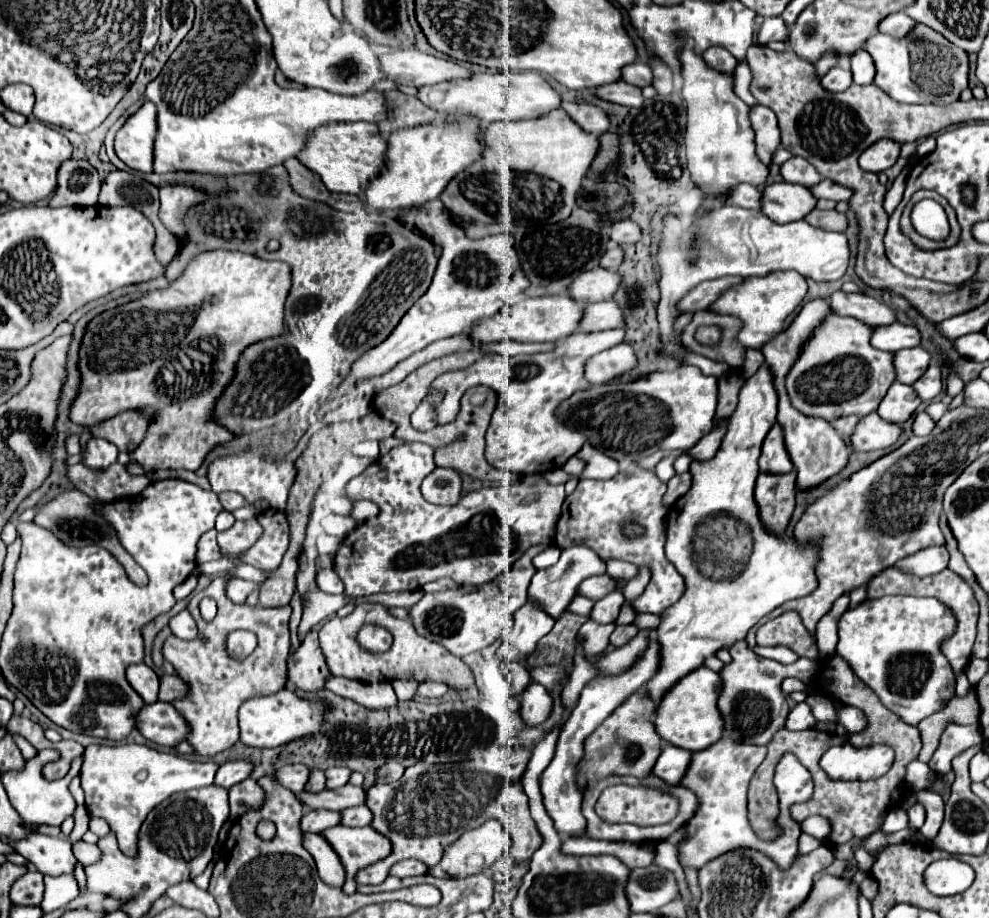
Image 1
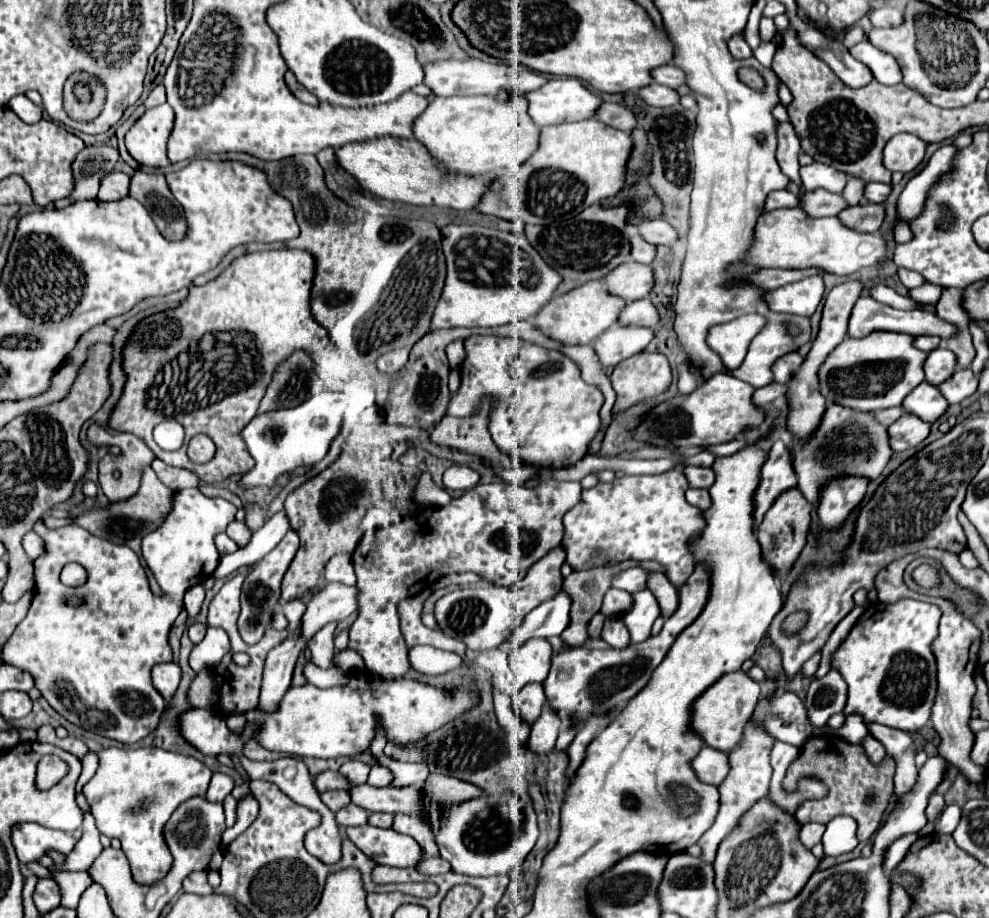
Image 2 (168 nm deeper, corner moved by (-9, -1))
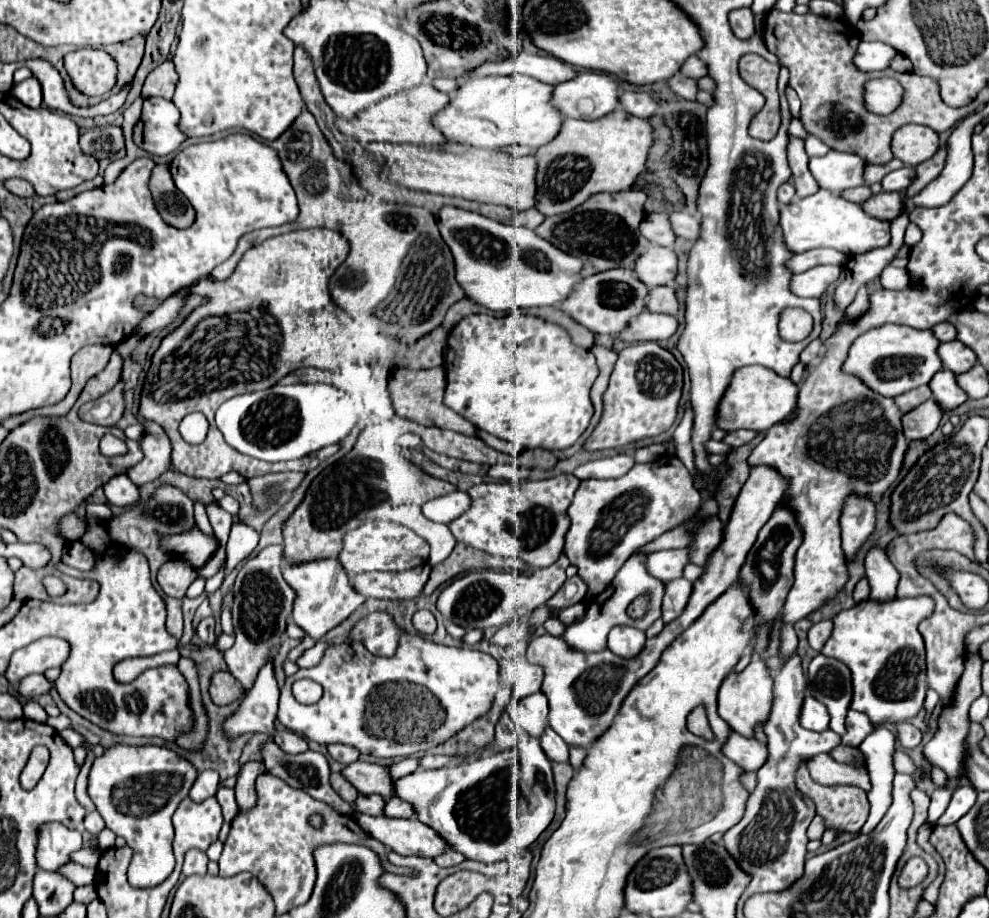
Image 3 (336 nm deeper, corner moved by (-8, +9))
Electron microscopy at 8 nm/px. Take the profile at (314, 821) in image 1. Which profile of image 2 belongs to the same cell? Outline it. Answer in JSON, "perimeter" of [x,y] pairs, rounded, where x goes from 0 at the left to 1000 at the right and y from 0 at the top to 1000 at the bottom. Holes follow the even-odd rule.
{"perimeter":[[[353,876],[349,880],[345,880],[343,885],[339,885],[339,893],[345,902],[351,900],[367,900],[371,895],[371,882],[365,882],[359,876]]]}

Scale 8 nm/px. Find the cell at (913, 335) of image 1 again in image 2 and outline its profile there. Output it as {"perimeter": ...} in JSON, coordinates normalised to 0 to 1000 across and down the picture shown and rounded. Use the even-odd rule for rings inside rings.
{"perimeter":[[[923,366],[923,377],[927,377],[933,383],[941,383],[951,375],[951,368],[947,366]]]}

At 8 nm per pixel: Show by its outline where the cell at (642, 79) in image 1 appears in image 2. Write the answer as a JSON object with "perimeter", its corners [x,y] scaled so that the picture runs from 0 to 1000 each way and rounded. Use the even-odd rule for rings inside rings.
{"perimeter":[[[672,70],[672,72],[664,74],[664,76],[660,76],[660,89],[672,92],[676,96],[687,96],[689,92],[693,92],[693,81],[685,72]]]}

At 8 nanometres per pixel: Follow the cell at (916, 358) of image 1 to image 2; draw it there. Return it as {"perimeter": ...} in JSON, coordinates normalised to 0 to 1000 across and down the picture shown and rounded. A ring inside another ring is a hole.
{"perimeter":[[[949,377],[947,381],[937,386],[937,392],[935,392],[935,399],[933,399],[935,414],[939,418],[947,420],[964,407],[964,401],[966,401],[966,386],[962,381]]]}

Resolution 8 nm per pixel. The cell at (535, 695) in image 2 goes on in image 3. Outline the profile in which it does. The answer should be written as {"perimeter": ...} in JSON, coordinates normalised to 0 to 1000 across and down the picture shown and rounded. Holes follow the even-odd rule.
{"perimeter":[[[548,754],[532,758],[522,769],[514,771],[520,786],[540,804],[546,804],[554,793],[554,763]]]}

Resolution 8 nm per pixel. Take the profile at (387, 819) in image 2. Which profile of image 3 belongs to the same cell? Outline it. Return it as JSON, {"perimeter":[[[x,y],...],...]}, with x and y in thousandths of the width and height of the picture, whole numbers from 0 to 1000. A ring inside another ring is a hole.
{"perimeter":[[[394,869],[394,871],[390,871],[388,887],[394,889],[394,891],[417,891],[419,889],[419,880],[411,871]]]}

